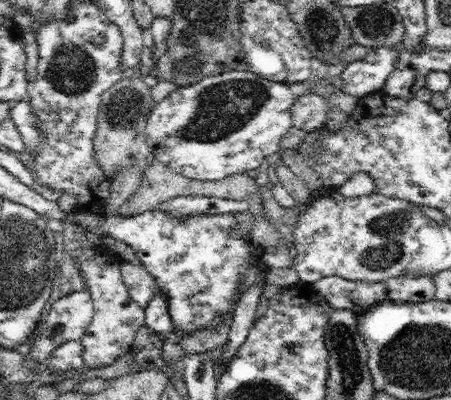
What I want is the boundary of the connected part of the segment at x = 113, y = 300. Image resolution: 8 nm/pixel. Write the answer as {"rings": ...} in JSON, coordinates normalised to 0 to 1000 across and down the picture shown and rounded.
{"rings":[[[242,605],[206,618],[206,648],[169,653],[177,688],[195,715],[208,765],[206,800],[188,840],[180,848],[184,860],[184,903],[191,918],[217,923],[246,913],[262,893],[297,880],[293,858],[304,828],[322,813],[322,775],[286,740],[282,718],[273,705],[273,648],[244,623]]]}

